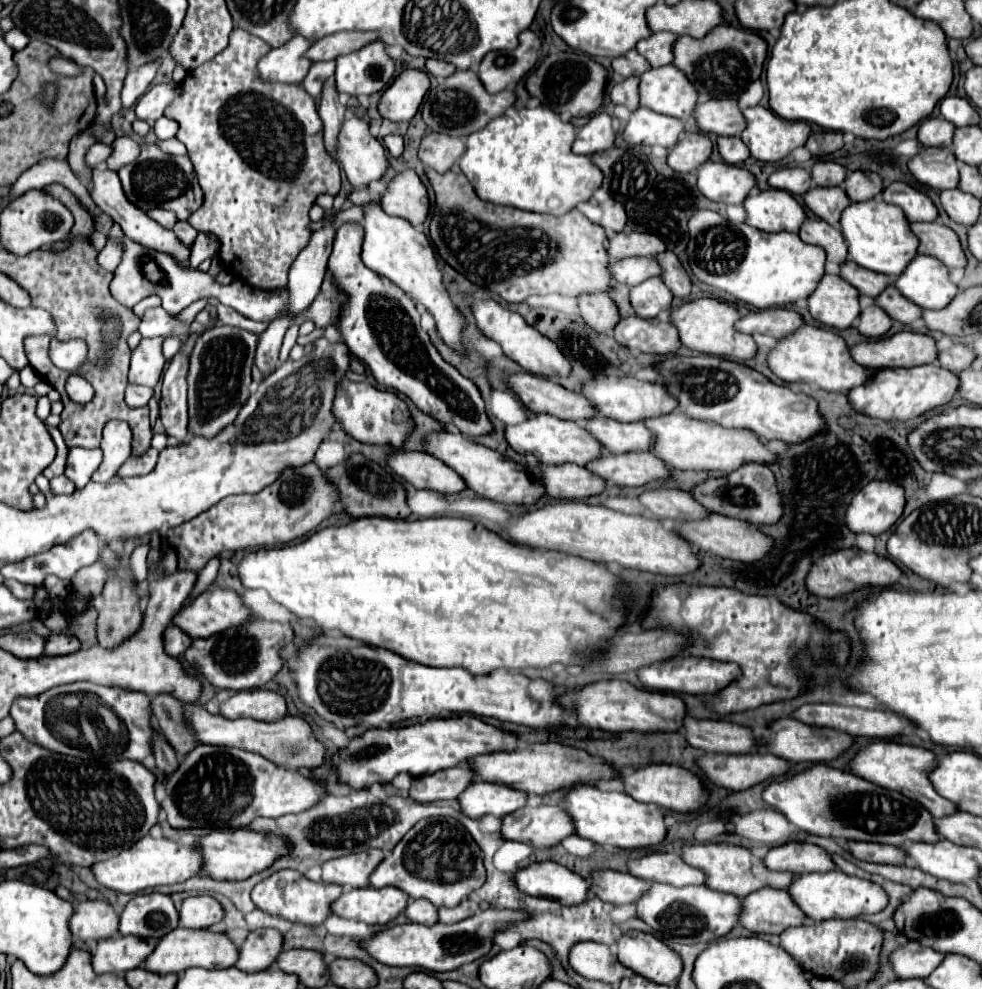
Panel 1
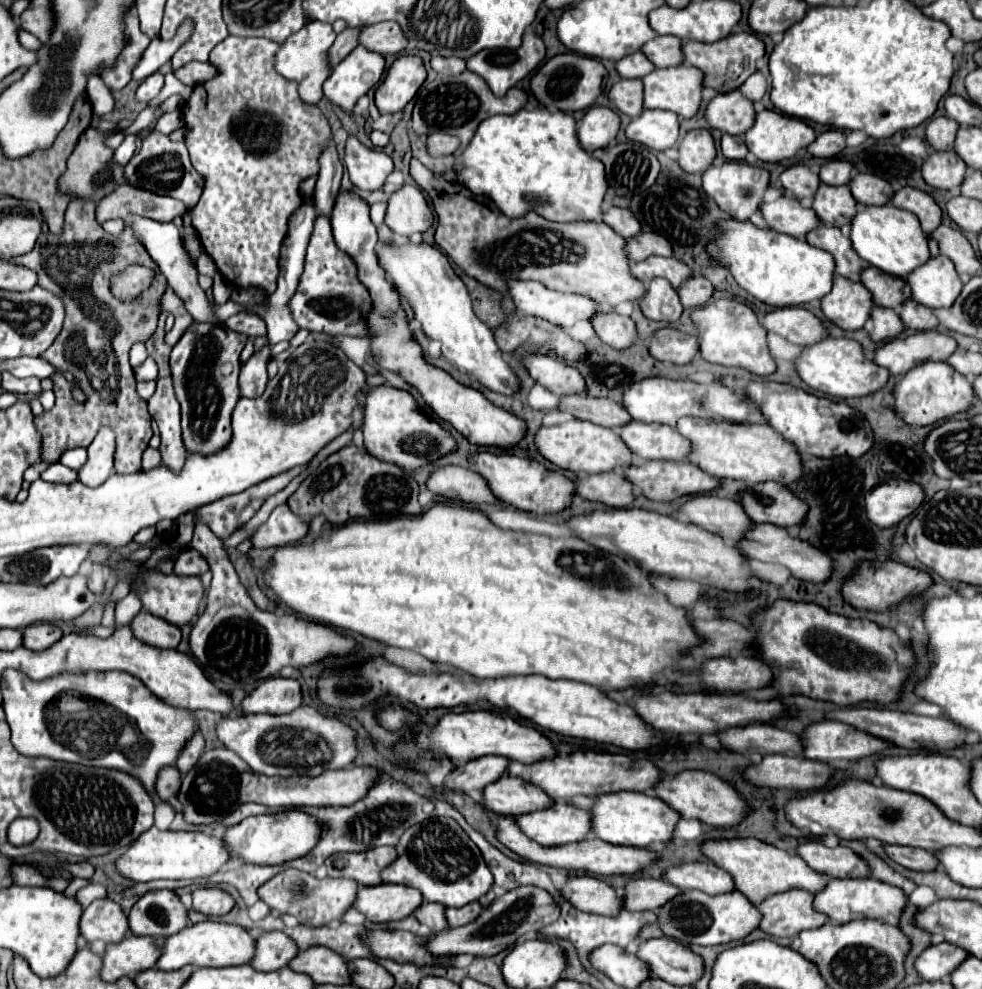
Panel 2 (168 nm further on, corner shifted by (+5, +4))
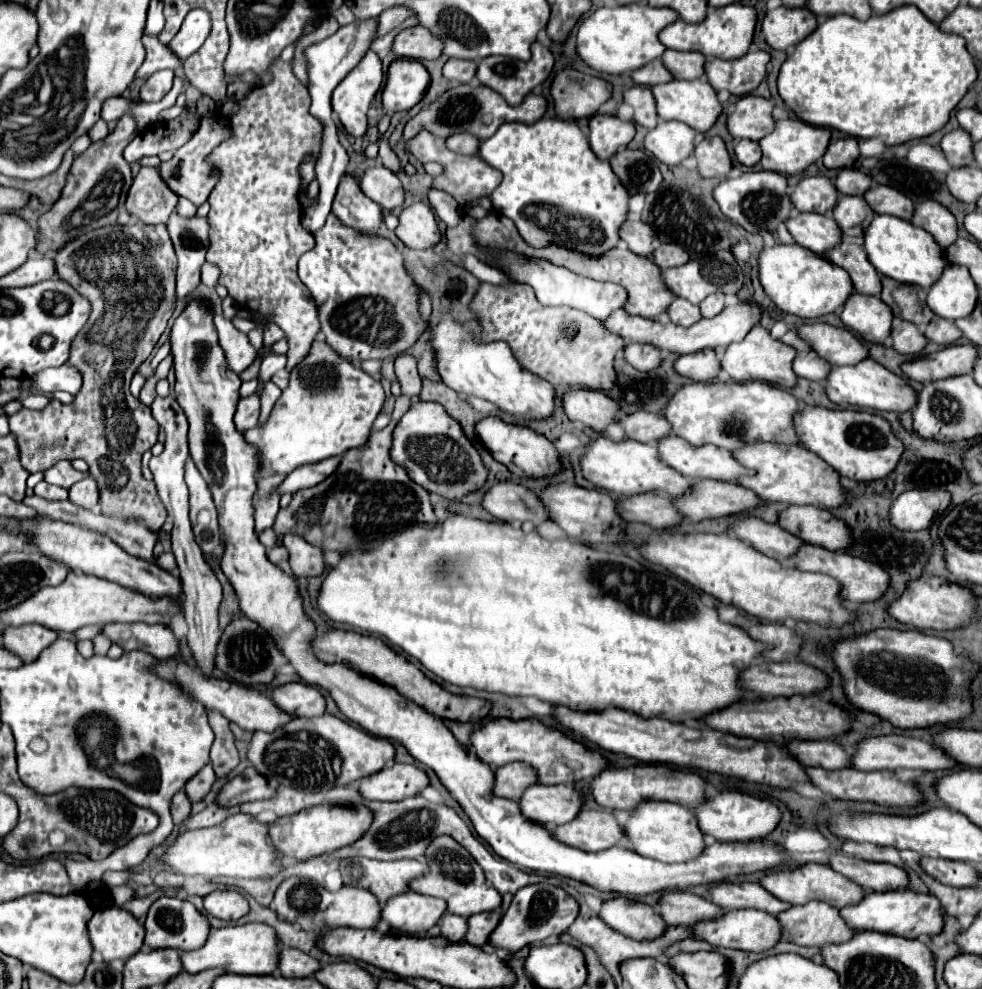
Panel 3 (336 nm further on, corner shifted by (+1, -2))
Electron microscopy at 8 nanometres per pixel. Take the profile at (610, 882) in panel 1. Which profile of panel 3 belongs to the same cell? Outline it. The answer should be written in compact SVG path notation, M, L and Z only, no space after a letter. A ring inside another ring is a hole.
M682 890L676 892L664 892L654 910L662 916L666 924L692 924L692 920L704 920L704 916L720 916L722 910L718 910L716 904L710 900L688 894Z

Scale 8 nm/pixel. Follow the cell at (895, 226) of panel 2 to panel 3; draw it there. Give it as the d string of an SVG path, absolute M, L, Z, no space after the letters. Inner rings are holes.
M876 214L864 234L864 250L872 266L902 284L912 284L920 288L930 288L936 282L936 276L944 270L944 250L932 240L932 236L910 222L886 214Z

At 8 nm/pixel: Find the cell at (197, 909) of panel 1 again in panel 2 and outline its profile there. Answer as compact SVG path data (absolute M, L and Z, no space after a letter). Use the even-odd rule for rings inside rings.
M198 888L192 898L192 908L206 916L224 916L234 908L234 898L220 888Z

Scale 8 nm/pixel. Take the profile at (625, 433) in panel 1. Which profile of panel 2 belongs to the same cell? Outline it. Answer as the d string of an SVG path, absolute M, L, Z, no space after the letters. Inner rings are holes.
M630 422L622 428L622 438L640 460L686 462L692 452L688 440L666 424Z

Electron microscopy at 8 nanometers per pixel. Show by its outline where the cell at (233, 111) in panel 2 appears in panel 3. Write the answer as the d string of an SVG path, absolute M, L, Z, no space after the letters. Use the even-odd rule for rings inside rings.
M276 56L268 72L272 80L268 84L260 84L248 92L244 100L238 100L238 110L228 116L230 120L230 138L224 140L220 146L212 150L208 156L208 164L218 170L218 184L214 186L208 204L208 226L210 226L210 248L206 260L220 268L218 284L228 288L228 294L248 310L272 312L276 316L276 324L284 330L288 340L288 364L286 368L292 370L306 354L320 330L316 322L316 304L312 304L312 296L308 296L308 288L300 282L296 274L298 258L314 246L314 236L306 232L300 224L302 208L298 200L300 190L300 164L306 156L318 160L322 148L324 126L310 116L308 106L308 90L306 86L294 76L292 64L284 62Z

